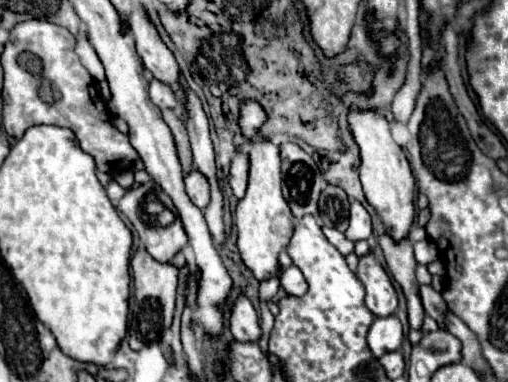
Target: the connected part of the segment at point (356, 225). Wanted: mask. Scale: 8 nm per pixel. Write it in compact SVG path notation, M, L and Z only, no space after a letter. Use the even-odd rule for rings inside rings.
M359 202L351 204L351 218L349 218L349 226L345 230L345 236L351 242L371 238L371 218Z

